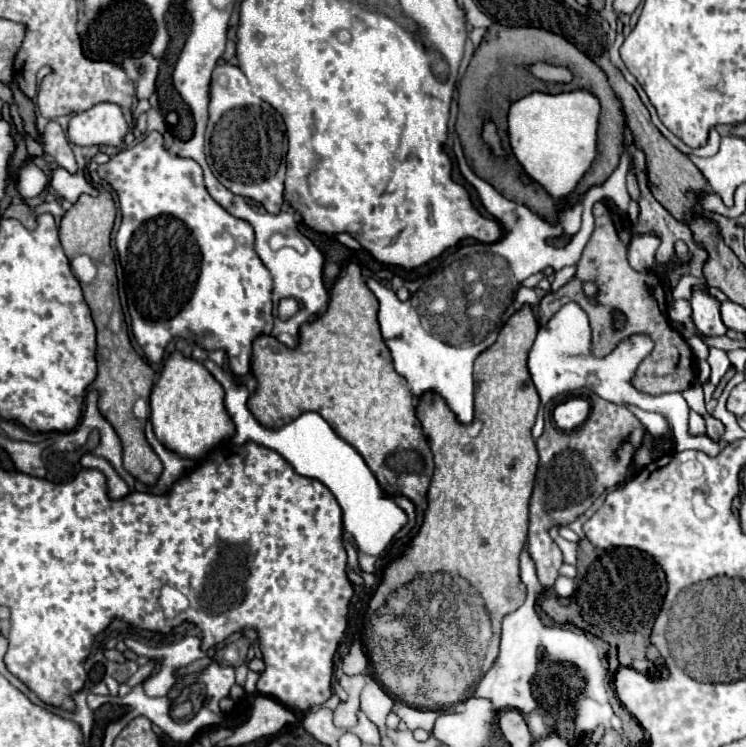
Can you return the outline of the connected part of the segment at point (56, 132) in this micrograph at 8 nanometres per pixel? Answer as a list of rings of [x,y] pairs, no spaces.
[[[51,120],[47,124],[45,134],[41,136],[41,144],[43,144],[43,150],[47,154],[51,154],[63,168],[67,168],[69,172],[75,172],[77,170],[77,164],[75,164],[75,158],[73,158],[69,140],[67,140],[63,128],[55,120]]]

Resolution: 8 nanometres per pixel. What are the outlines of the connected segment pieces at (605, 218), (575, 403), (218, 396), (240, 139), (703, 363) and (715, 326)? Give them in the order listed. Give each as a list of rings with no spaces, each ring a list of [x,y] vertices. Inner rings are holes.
[[[597,202],[593,206],[593,216],[595,216],[595,230],[591,240],[587,242],[581,260],[577,262],[577,272],[575,276],[561,286],[557,292],[545,294],[543,300],[539,302],[539,320],[541,324],[547,324],[553,314],[567,302],[577,302],[589,316],[591,324],[591,354],[593,356],[605,356],[609,354],[619,340],[625,336],[643,332],[649,334],[655,342],[655,350],[647,354],[633,378],[633,384],[641,388],[643,392],[657,394],[657,392],[681,392],[685,390],[691,380],[695,378],[693,370],[693,354],[683,336],[669,326],[667,322],[667,300],[665,292],[661,290],[659,278],[653,272],[635,272],[629,262],[627,262],[627,246],[629,246],[629,232],[623,228],[619,218],[613,218],[611,210],[603,204]],[[585,282],[595,282],[597,286],[597,296],[591,300],[583,292]],[[613,310],[621,312],[625,322],[623,328],[613,328]]]
[[[581,396],[569,398],[569,400],[555,406],[553,420],[561,430],[569,432],[569,430],[575,430],[577,426],[581,426],[585,422],[585,418],[589,414],[589,408],[591,406],[585,398],[581,398]]]
[[[175,350],[163,364],[157,384],[151,392],[151,424],[155,436],[173,452],[201,460],[221,440],[235,434],[233,420],[225,410],[225,392],[209,370]]]
[[[221,64],[213,70],[209,124],[209,164],[219,182],[233,194],[251,198],[263,204],[267,212],[277,214],[283,204],[287,154],[285,124],[283,118],[269,104],[265,104],[251,92],[245,74],[237,66]]]
[[[696,359],[697,377],[694,384],[702,385],[709,380],[710,366],[706,360]]]
[[[695,286],[691,294],[691,320],[697,326],[697,330],[705,336],[723,336],[727,332],[727,326],[721,320],[719,312],[719,300],[705,292],[703,286]]]

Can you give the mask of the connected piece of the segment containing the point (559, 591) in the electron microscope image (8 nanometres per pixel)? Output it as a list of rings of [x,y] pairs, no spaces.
[[[559,576],[559,578],[555,580],[553,590],[555,590],[557,596],[571,596],[573,590],[575,590],[575,586],[573,586],[573,580],[571,580],[571,578],[567,578],[567,576]]]

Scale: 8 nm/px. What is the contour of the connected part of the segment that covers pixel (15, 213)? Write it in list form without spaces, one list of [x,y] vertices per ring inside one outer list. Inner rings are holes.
[[[11,204],[9,210],[5,212],[5,218],[21,220],[29,230],[33,230],[33,228],[37,226],[37,222],[35,222],[35,214],[33,214],[33,208],[27,206],[27,204]]]

